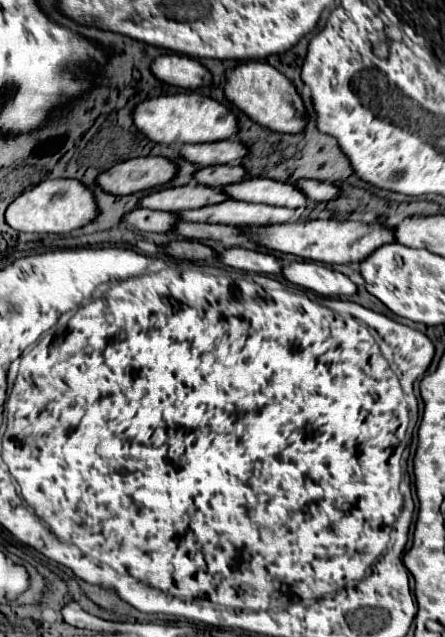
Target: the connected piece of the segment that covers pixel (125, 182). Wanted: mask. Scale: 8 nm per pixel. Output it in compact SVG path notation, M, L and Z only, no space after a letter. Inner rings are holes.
M138 157L120 161L96 177L96 185L112 195L148 191L174 177L176 165L164 157Z

